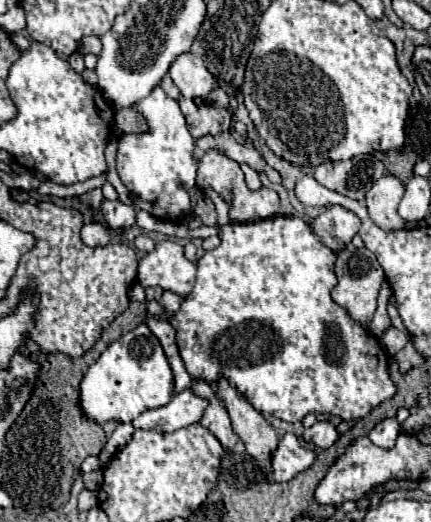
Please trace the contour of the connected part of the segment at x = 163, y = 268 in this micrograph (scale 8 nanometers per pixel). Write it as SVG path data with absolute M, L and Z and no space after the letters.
M170 240L158 242L156 248L138 264L136 282L140 286L160 286L162 290L178 294L182 300L192 292L194 280L196 266L186 260L182 246Z

